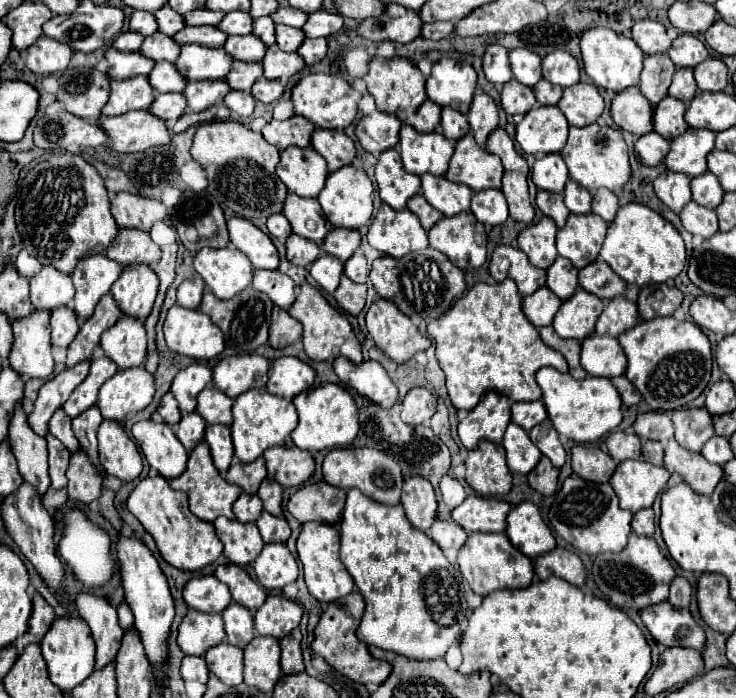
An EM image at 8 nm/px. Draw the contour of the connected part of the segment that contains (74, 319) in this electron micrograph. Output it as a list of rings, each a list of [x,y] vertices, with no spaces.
[[[56,307],[50,319],[52,345],[68,347],[78,333],[78,315],[70,307]]]

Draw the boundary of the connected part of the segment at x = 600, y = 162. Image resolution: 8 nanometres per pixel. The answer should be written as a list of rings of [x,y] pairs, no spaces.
[[[598,123],[588,127],[570,127],[570,137],[566,147],[560,151],[564,157],[570,179],[588,191],[606,187],[614,193],[618,193],[624,183],[630,179],[630,163],[628,163],[628,149],[624,143],[624,137],[618,129],[612,127],[598,127]]]

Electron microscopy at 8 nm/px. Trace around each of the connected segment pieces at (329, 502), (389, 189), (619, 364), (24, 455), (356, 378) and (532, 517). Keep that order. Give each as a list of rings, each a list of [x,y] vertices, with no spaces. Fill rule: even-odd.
[[[308,485],[298,489],[290,501],[288,511],[300,521],[320,521],[320,523],[336,523],[342,515],[346,503],[346,491],[330,485]]]
[[[388,149],[376,165],[376,183],[380,199],[396,211],[402,211],[410,197],[420,193],[420,177],[404,171],[398,149]]]
[[[592,335],[582,341],[582,367],[594,377],[620,377],[626,373],[626,355],[614,337]]]
[[[22,401],[16,403],[14,415],[10,419],[10,427],[8,427],[8,439],[12,445],[12,451],[16,455],[18,461],[18,469],[20,475],[36,485],[36,489],[40,489],[40,493],[44,495],[44,491],[50,485],[50,477],[48,477],[48,453],[46,453],[46,439],[38,437],[30,427],[28,427],[28,415],[22,407]]]
[[[336,357],[334,371],[346,387],[352,387],[384,409],[390,409],[398,401],[398,389],[378,361],[368,359],[356,365],[344,357]]]
[[[530,501],[518,503],[510,509],[506,535],[512,545],[530,559],[556,549],[556,539],[550,527],[544,523],[540,509]]]

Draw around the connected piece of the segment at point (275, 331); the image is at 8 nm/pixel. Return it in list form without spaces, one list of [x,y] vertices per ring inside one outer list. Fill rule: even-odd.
[[[274,307],[272,309],[272,325],[270,325],[270,339],[268,343],[276,349],[292,345],[302,339],[302,323],[288,315],[286,309]]]

